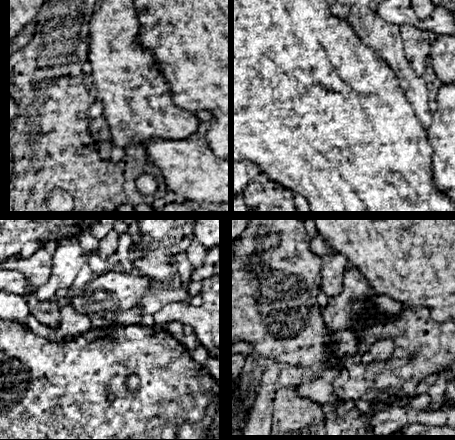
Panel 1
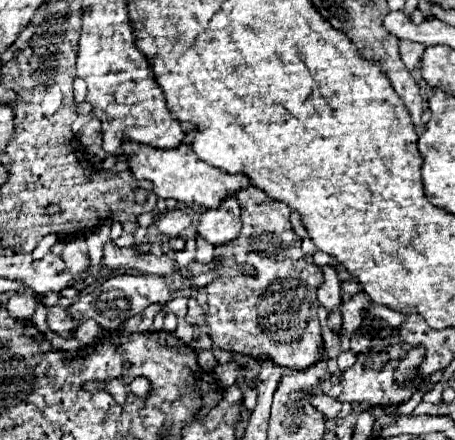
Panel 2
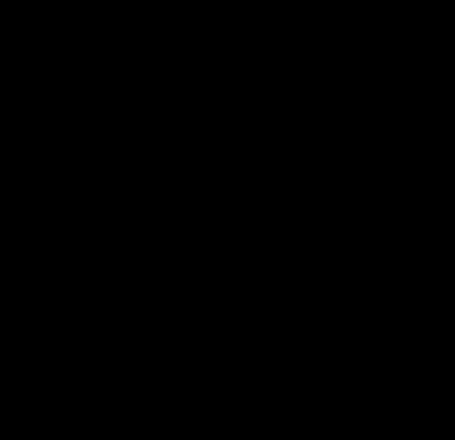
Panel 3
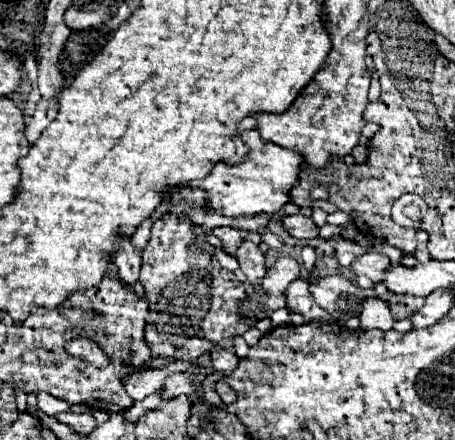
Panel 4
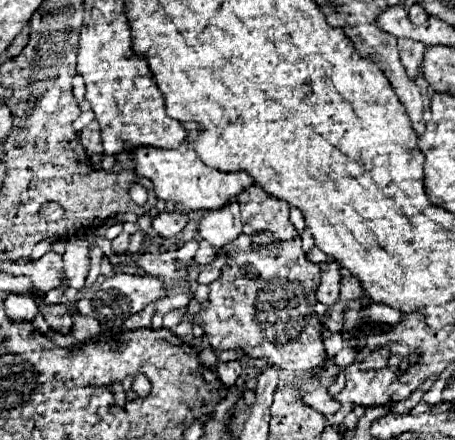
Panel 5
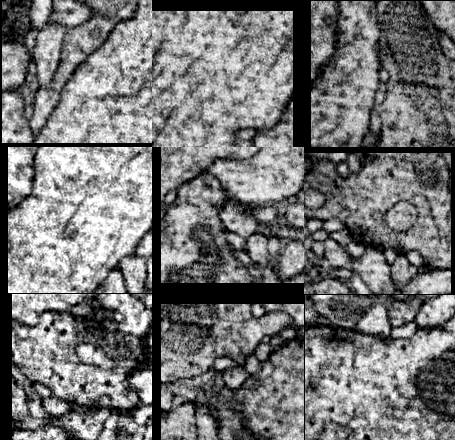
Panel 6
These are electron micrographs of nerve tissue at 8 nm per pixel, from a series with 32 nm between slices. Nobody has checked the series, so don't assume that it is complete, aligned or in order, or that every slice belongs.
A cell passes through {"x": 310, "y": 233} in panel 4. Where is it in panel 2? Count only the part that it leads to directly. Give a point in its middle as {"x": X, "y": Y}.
{"x": 171, "y": 224}

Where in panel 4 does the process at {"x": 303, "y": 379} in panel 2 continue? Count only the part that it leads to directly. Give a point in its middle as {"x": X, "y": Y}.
{"x": 169, "y": 424}

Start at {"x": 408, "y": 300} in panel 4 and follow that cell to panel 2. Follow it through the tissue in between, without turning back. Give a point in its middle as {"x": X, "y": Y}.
{"x": 59, "y": 321}

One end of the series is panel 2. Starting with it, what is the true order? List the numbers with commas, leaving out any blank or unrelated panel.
2, 5, 1, 6, 4

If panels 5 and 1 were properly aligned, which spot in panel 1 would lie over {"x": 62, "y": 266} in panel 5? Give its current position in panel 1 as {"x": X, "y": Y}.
{"x": 53, "y": 265}

